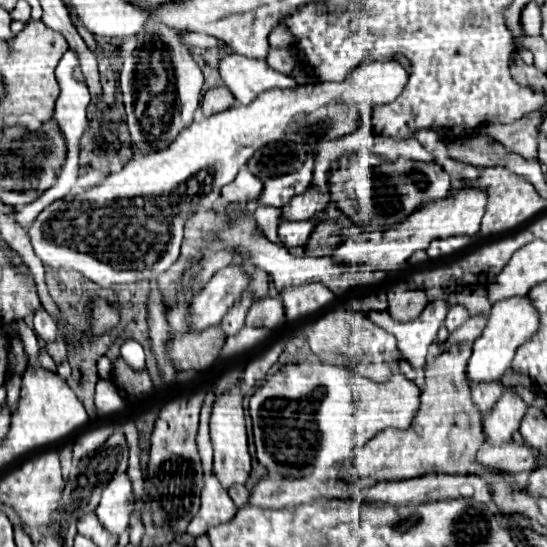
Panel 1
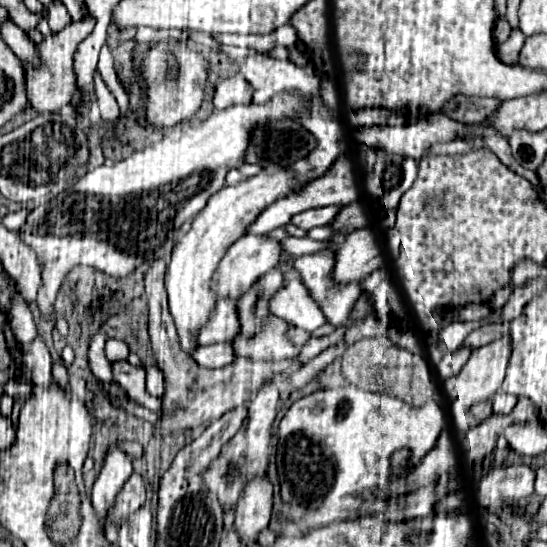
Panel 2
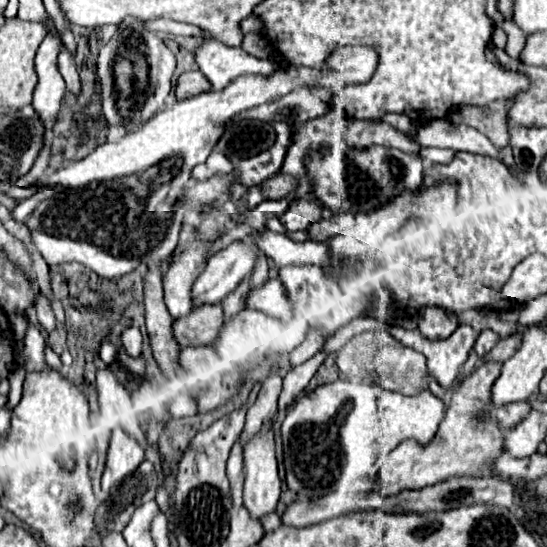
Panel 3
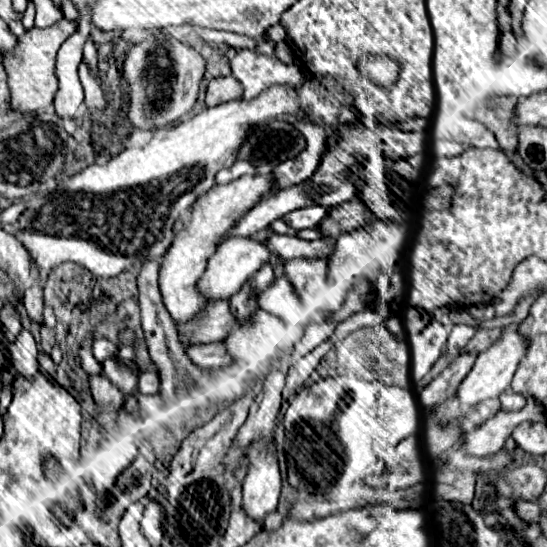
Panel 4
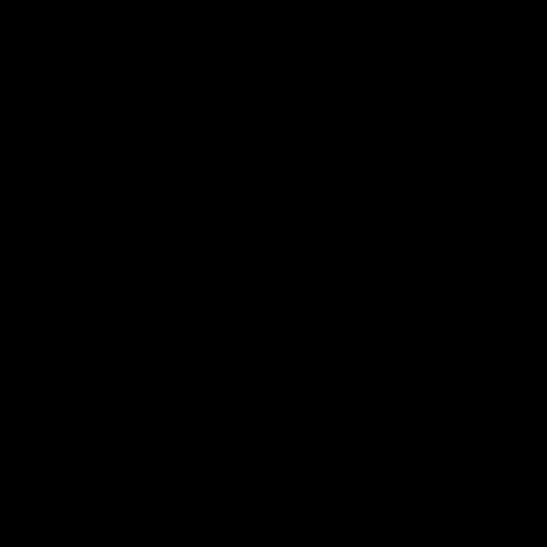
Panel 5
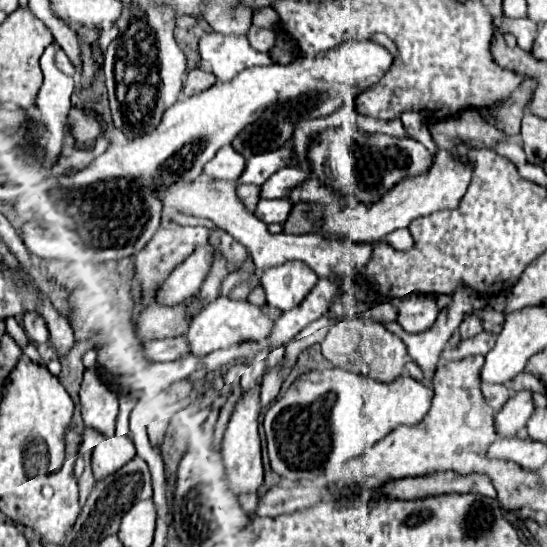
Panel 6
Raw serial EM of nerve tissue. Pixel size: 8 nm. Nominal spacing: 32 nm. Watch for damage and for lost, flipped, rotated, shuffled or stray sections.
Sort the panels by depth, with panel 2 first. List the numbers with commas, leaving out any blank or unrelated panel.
2, 4, 3, 1, 6

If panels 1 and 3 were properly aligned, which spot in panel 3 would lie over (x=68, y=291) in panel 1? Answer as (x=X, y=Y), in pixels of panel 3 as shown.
(x=69, y=283)

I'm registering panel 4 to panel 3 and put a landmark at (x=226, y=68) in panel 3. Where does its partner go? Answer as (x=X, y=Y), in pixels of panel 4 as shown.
(x=257, y=74)

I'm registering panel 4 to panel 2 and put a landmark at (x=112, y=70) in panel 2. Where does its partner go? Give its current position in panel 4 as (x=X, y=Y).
(x=98, y=68)

